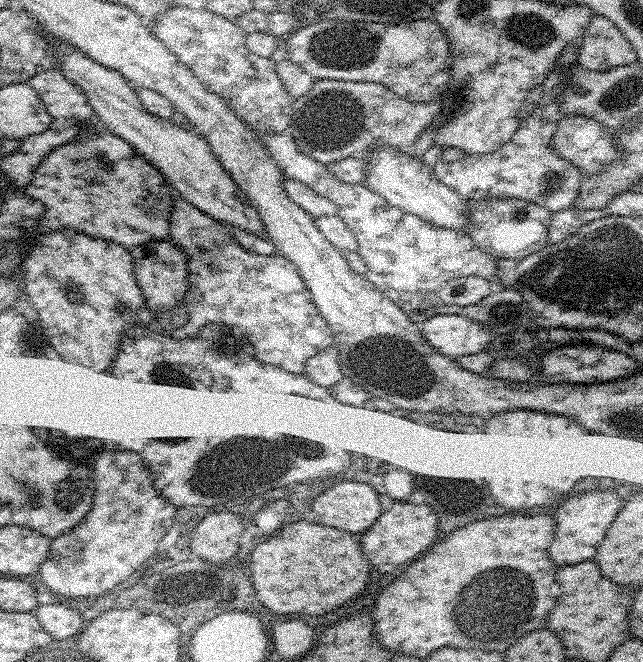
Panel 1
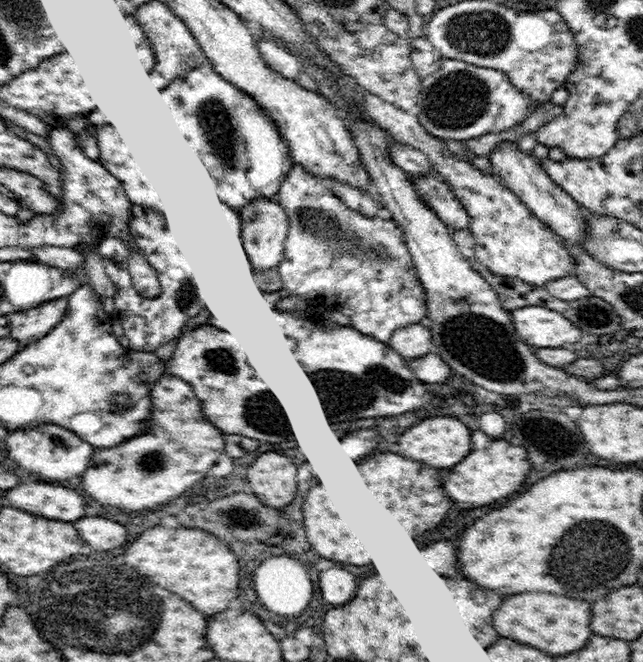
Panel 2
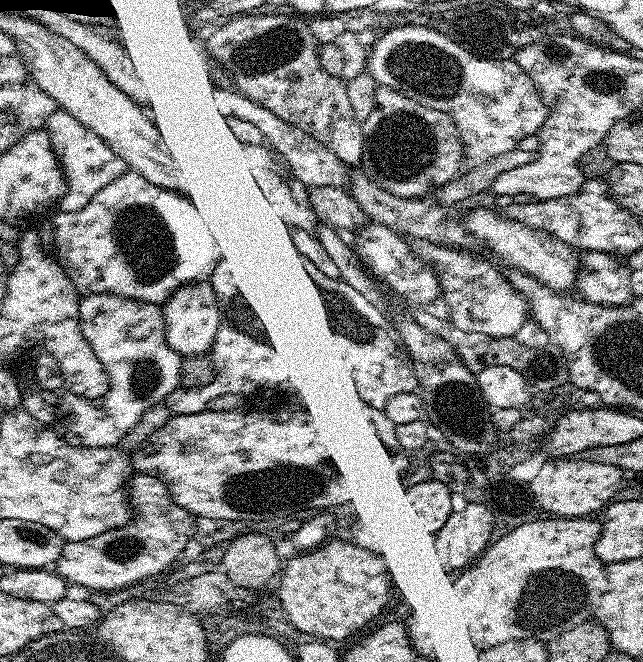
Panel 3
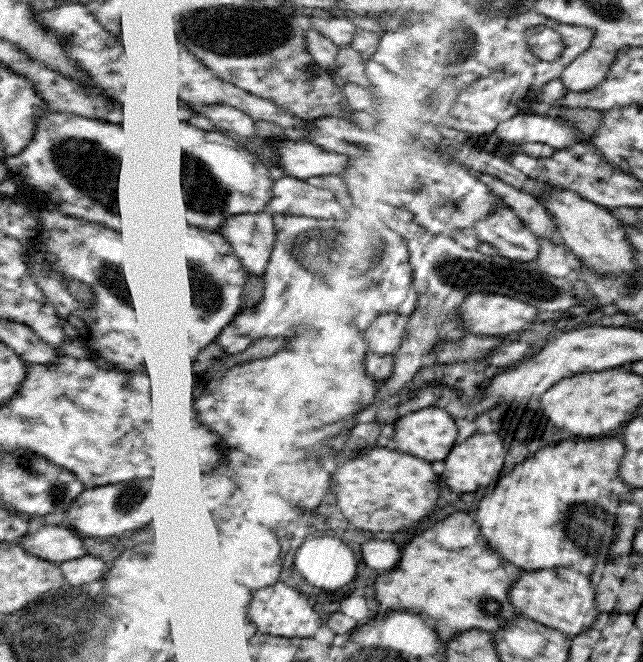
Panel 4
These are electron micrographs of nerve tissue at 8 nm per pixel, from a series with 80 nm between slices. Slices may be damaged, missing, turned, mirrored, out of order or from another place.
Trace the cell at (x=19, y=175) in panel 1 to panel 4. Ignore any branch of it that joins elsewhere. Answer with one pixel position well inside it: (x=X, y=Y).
(x=11, y=104)

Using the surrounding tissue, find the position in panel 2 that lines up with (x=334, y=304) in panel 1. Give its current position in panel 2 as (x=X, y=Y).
(x=431, y=273)

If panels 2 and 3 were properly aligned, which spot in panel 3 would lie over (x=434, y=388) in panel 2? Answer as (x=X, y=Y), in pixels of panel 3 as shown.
(x=424, y=453)

